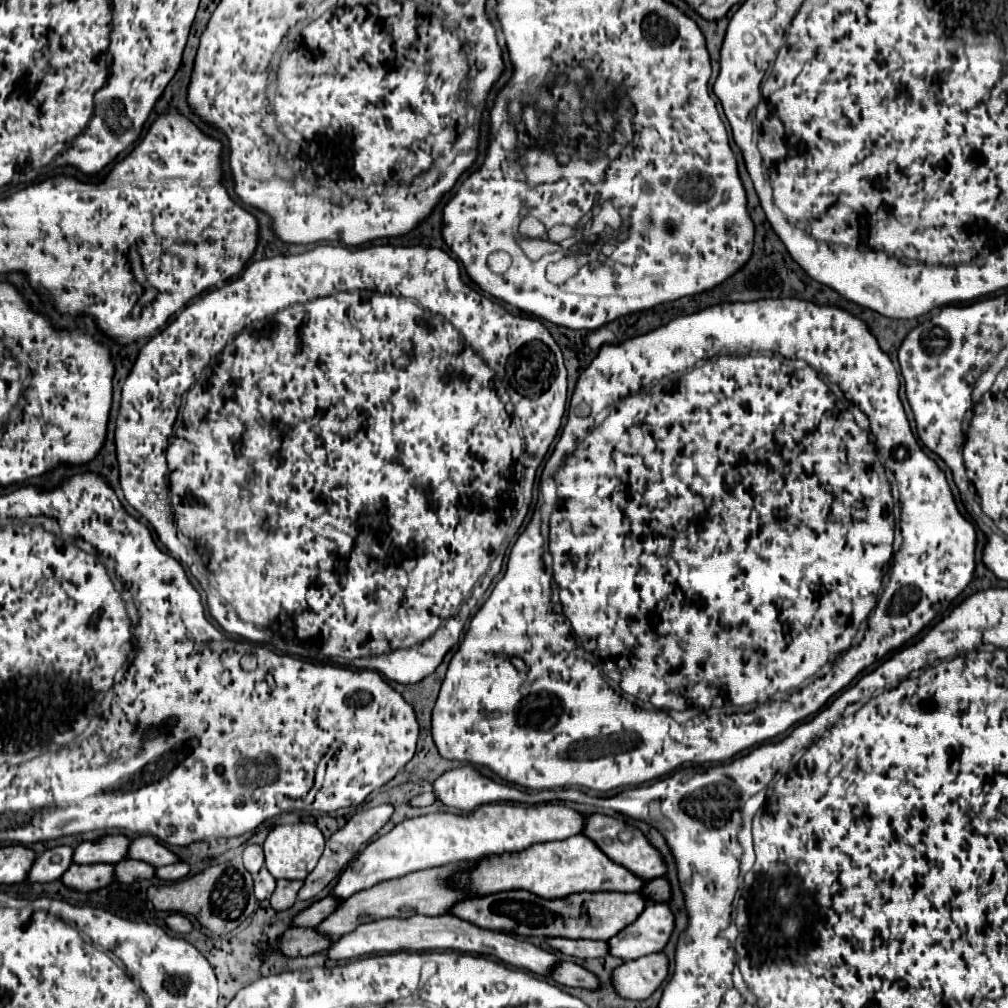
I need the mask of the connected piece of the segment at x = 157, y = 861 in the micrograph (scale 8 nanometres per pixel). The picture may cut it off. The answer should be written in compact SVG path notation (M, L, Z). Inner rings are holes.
M138 836L138 838L134 838L126 858L144 860L144 862L150 862L152 866L156 866L156 868L178 862L178 856L172 850L168 850L164 844L160 844L154 836Z

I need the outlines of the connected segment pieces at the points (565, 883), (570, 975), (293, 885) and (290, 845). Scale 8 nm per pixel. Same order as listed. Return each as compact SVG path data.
M584 834L572 836L560 842L544 842L534 844L530 850L518 854L500 854L500 856L486 856L480 864L466 874L458 874L454 878L454 886L466 888L470 894L486 896L490 892L502 892L512 888L530 890L542 898L564 898L576 892L640 892L646 880L638 878L624 866L612 862L598 846Z
M560 962L558 970L554 974L554 980L564 986L588 988L588 990L596 990L600 986L600 980L592 972L588 972L586 968L578 966L574 962Z
M278 880L274 894L270 896L270 904L274 910L282 912L292 908L292 904L296 902L296 894L302 888L304 882L286 882L286 880Z
M308 822L300 824L280 824L276 826L266 842L264 842L264 854L266 854L266 868L274 878L286 878L286 880L304 880L314 866L318 864L324 850L324 836L322 832Z

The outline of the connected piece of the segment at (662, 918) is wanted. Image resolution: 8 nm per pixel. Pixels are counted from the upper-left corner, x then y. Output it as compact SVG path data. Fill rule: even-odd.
M650 902L644 914L624 932L610 938L610 954L622 960L636 960L662 952L674 932L674 912L668 904Z

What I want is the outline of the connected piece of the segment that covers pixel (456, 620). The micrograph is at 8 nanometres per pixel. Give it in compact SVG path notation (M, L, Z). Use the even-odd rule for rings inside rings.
M320 244L314 250L308 250L308 252L302 252L296 256L274 256L274 258L250 262L236 280L226 282L224 286L204 294L200 300L190 304L170 326L166 326L162 332L158 332L156 336L152 336L144 344L144 348L140 350L132 370L130 370L130 374L122 386L122 402L120 402L120 412L118 412L118 420L116 420L116 458L118 458L118 466L120 466L120 486L122 486L122 492L128 500L128 504L136 512L140 512L140 516L144 516L150 522L150 526L158 534L158 540L164 544L164 548L182 566L186 566L190 570L190 574L200 582L202 590L206 592L208 610L224 632L248 638L250 642L266 644L270 648L274 646L276 650L290 654L290 656L296 656L296 658L314 660L318 654L324 654L332 660L338 660L338 664L350 664L356 668L372 668L372 670L378 670L380 674L384 674L388 680L394 680L400 684L414 684L414 682L430 676L440 666L446 652L458 642L458 638L464 630L464 624L470 616L470 610L478 604L478 600L482 598L482 594L490 586L492 578L500 572L502 562L496 562L496 560L500 560L500 556L502 556L502 546L506 544L506 538L512 536L522 526L522 522L528 514L528 508L532 502L532 486L534 486L536 470L542 464L550 444L554 442L554 438L558 434L558 428L560 428L560 422L564 416L564 408L566 408L566 388L568 388L568 382L566 382L564 356L558 344L554 342L552 334L542 326L542 322L536 318L512 314L504 306L500 306L498 302L494 302L492 298L476 292L472 286L468 286L462 280L458 262L454 258L450 258L444 250L390 244L350 250L346 246ZM538 340L544 340L546 344L538 342ZM510 392L516 394L516 408L512 404ZM404 648L408 648L408 654L390 654L390 652L404 650Z

